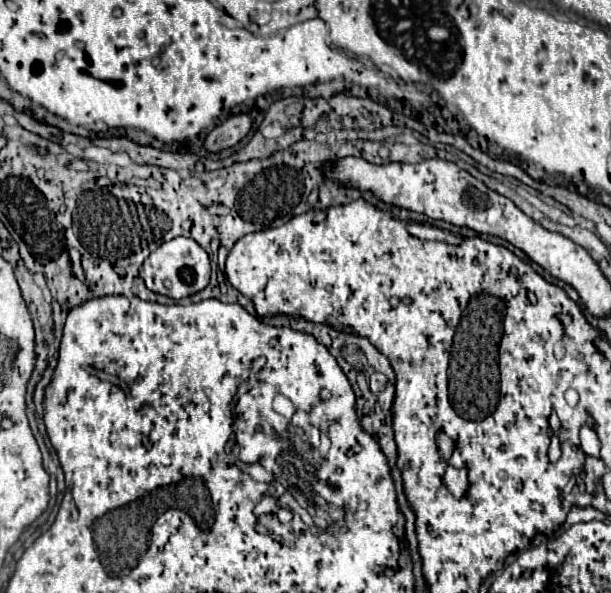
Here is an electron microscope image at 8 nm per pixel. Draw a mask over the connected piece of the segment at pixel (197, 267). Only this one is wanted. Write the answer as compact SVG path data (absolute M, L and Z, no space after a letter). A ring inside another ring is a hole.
M175 237L167 243L161 243L141 265L141 279L145 281L147 289L171 299L185 299L193 293L199 293L209 283L209 257L193 239L187 237Z

